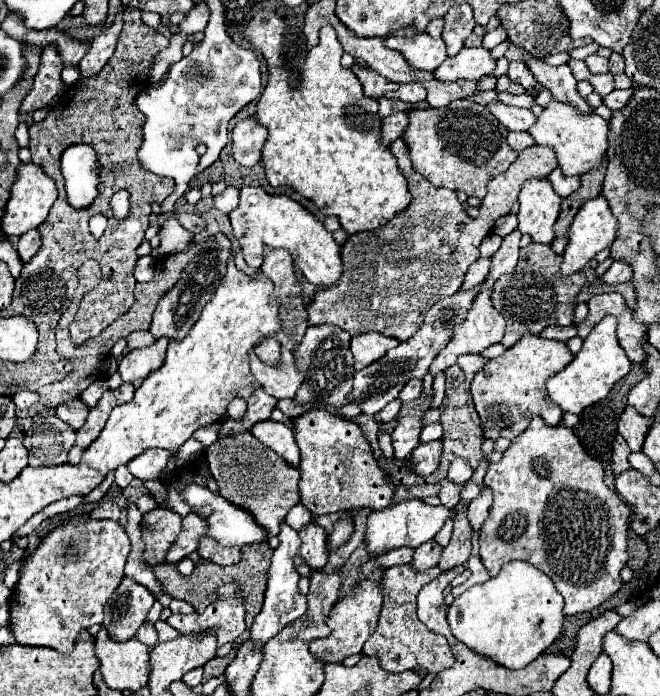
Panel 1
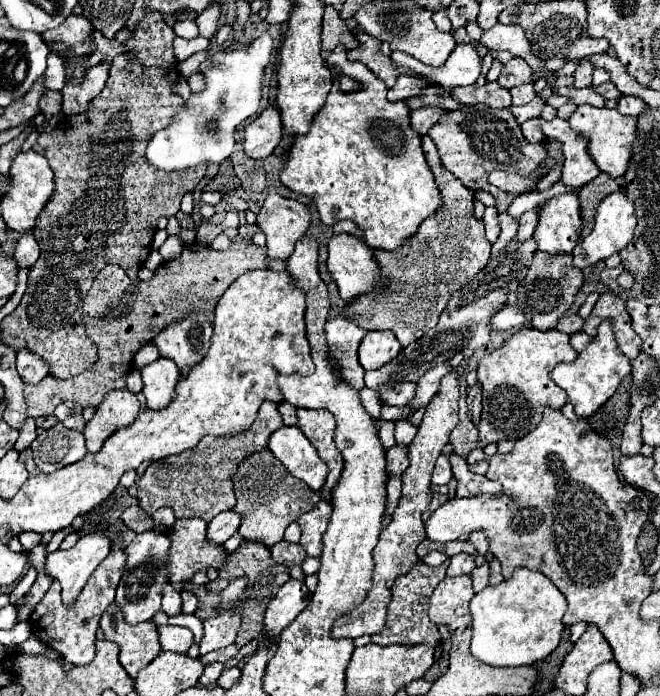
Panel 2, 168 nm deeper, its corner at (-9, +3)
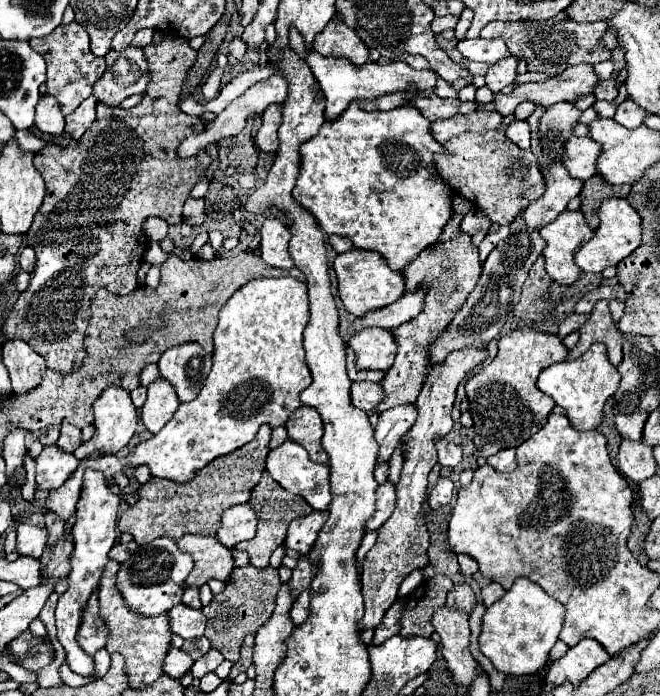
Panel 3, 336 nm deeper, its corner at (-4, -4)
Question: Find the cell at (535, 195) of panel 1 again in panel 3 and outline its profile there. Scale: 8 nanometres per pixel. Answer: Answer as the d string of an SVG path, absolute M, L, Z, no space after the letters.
M565 210L561 212L559 218L541 228L541 236L547 242L543 250L547 274L563 286L575 284L581 276L581 270L575 264L573 256L579 246L583 246L595 236L585 216L579 210L577 212Z

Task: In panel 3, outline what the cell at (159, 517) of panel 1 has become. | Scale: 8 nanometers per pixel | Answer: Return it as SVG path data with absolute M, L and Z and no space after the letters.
M183 536L177 546L195 562L191 576L187 578L187 588L203 586L211 578L221 582L227 582L231 578L231 572L235 568L233 552L231 548L219 544L215 536Z

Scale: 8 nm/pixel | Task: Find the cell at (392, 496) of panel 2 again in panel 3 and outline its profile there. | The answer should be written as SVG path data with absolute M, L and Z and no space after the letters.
M377 530L366 533L365 536L363 537L363 540L361 541L360 547L356 552L356 561L359 574L361 574L367 552L374 546L376 542L377 534L378 534Z

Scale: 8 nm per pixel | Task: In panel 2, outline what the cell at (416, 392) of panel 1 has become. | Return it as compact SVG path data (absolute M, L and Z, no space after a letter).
M414 383L396 385L396 389L380 389L380 401L386 405L408 405L416 395Z

